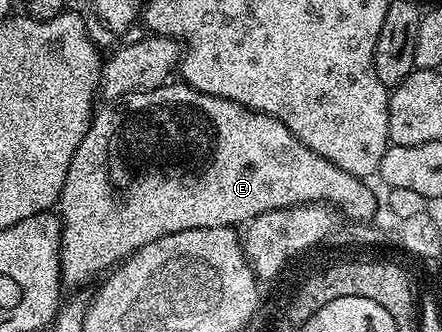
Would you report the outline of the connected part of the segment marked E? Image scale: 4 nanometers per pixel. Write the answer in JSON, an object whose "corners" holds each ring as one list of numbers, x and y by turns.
{"corners":[[168,82,148,92,130,92,117,100,104,103,94,113,89,130,85,138,81,138,81,146,77,146,77,154,73,154,73,162,69,162,69,174,65,174,65,186,61,190,57,201,57,215,63,221,63,237,59,251,59,275,62,283,71,290,79,290,86,280,94,278,98,272,106,273,116,265,132,256,141,246,149,242,157,242,157,238,165,238,181,230,197,230,198,228,234,228,237,223,252,221,256,216,265,214,269,210,278,208,293,208,297,204,326,204,340,213,348,216,351,222,367,222,370,216,377,212,374,194,369,186,360,177,349,174,333,162,321,158,309,146,305,146,293,133,288,130,277,118,264,112,254,112,225,98,217,98,213,94,205,94,201,90,191,88,182,82]]}

